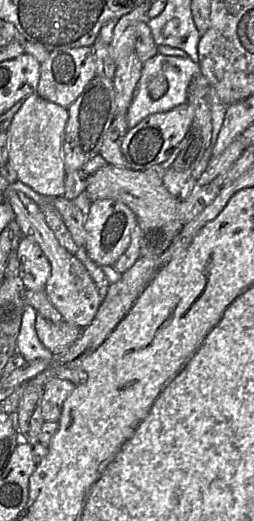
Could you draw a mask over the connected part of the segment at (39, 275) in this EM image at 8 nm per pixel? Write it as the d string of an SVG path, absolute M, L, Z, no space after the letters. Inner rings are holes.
M21 236L16 244L20 263L20 277L28 290L45 290L51 274L51 264L42 249L33 239Z

